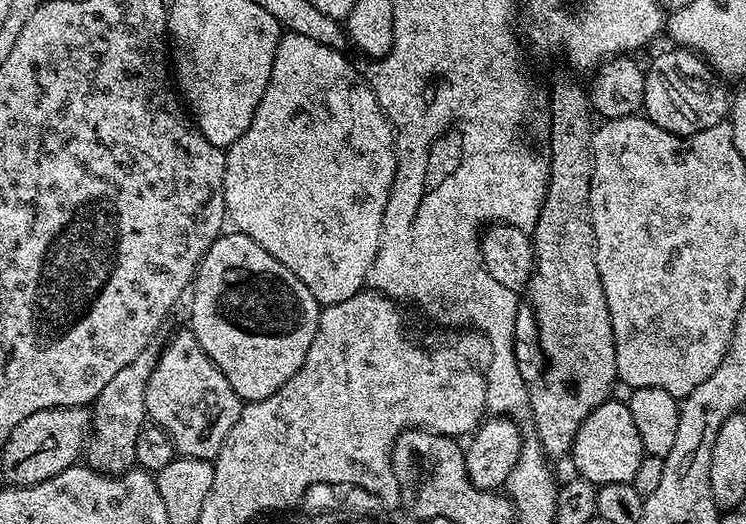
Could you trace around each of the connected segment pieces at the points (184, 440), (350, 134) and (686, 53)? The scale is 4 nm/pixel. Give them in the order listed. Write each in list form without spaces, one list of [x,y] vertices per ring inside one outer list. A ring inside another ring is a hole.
[[[191,330],[178,333],[168,345],[165,343],[161,347],[154,374],[150,374],[146,386],[144,410],[151,423],[162,426],[162,430],[170,434],[179,455],[215,461],[216,455],[222,450],[222,442],[226,442],[226,434],[230,434],[230,430],[234,430],[234,422],[238,422],[241,407],[242,401],[238,394],[234,394],[234,386],[226,382],[226,374],[222,374],[206,350],[202,350],[198,338]]]
[[[285,31],[278,42],[278,50],[274,58],[274,66],[270,70],[270,82],[266,82],[266,90],[262,94],[262,102],[258,102],[258,110],[254,110],[254,118],[250,118],[250,126],[238,142],[234,142],[226,150],[226,178],[224,179],[224,210],[231,227],[246,238],[258,242],[266,254],[278,258],[286,270],[290,270],[314,294],[314,298],[322,306],[346,302],[346,298],[354,298],[367,285],[368,271],[378,254],[380,235],[382,234],[382,218],[386,214],[386,202],[390,198],[392,183],[396,177],[396,138],[394,129],[387,114],[380,108],[374,90],[367,79],[344,57],[339,48],[322,46],[322,42],[314,42],[314,38],[306,38],[302,34]]]
[[[679,46],[669,49],[658,53],[644,68],[643,115],[654,126],[662,126],[662,130],[675,136],[693,136],[725,123],[730,116],[730,92],[720,85],[721,77],[697,52]]]

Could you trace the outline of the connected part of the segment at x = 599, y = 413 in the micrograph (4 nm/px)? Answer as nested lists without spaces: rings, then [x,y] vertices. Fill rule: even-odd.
[[[609,398],[599,404],[586,418],[586,422],[582,422],[572,443],[570,461],[576,467],[575,475],[597,486],[610,482],[631,484],[638,470],[638,462],[642,462],[646,455],[642,438],[638,438],[638,429],[634,427],[634,418],[630,418],[627,403],[623,399],[616,399]]]

